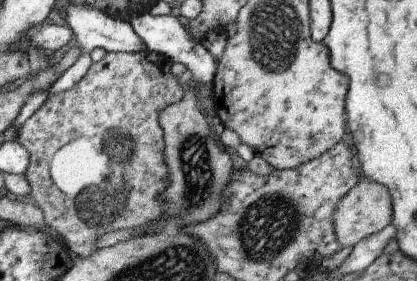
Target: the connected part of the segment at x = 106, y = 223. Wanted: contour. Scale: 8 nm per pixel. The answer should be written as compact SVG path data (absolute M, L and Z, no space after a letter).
M142 51L134 53L126 52L106 52L104 56L96 62L91 62L85 74L70 88L57 94L50 94L44 103L26 118L24 123L16 131L18 143L29 153L29 164L23 173L29 185L29 195L35 199L36 205L43 213L43 221L48 228L54 229L63 239L63 243L69 251L74 253L76 258L87 258L96 250L96 239L104 235L105 231L118 231L118 229L128 229L141 227L154 221L163 210L163 203L158 198L161 189L167 184L167 169L163 162L163 133L159 126L157 117L159 113L169 105L179 102L185 97L177 88L177 78L170 72L171 61L156 52Z

